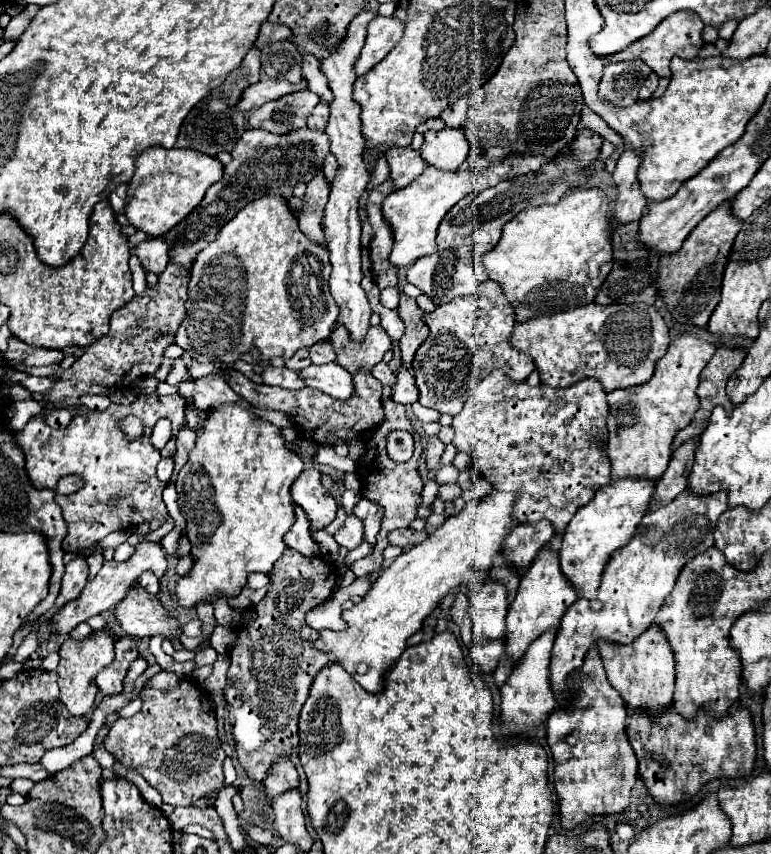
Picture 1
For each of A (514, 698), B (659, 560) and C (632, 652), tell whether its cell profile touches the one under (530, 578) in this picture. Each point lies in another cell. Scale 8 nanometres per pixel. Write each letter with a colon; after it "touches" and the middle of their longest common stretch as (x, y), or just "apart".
A: touches (531, 642)
B: touches (565, 610)
C: apart

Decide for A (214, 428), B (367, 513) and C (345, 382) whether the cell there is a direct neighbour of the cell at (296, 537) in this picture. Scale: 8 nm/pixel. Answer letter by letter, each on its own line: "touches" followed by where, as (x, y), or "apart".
A: touches (290, 527)
B: apart
C: apart

